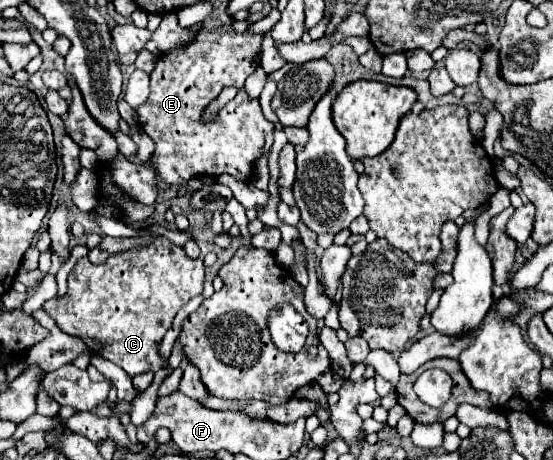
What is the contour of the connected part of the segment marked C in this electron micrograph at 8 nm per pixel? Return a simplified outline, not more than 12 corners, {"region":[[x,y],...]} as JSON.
{"region":[[169,239],[79,259],[57,327],[131,377],[159,371],[203,259]]}

